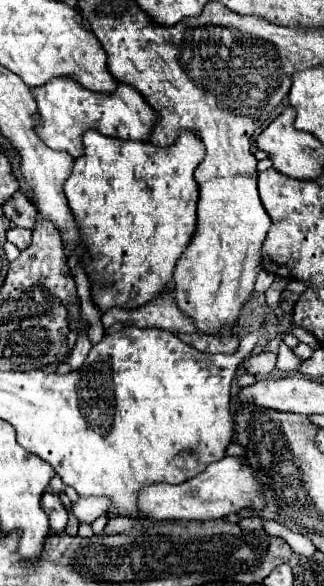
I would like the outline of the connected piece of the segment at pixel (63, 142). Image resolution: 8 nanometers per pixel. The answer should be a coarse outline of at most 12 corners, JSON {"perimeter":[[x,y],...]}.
{"perimeter":[[72,78],[34,88],[36,132],[84,154],[84,130],[148,140],[156,110],[128,84],[114,94]]}

